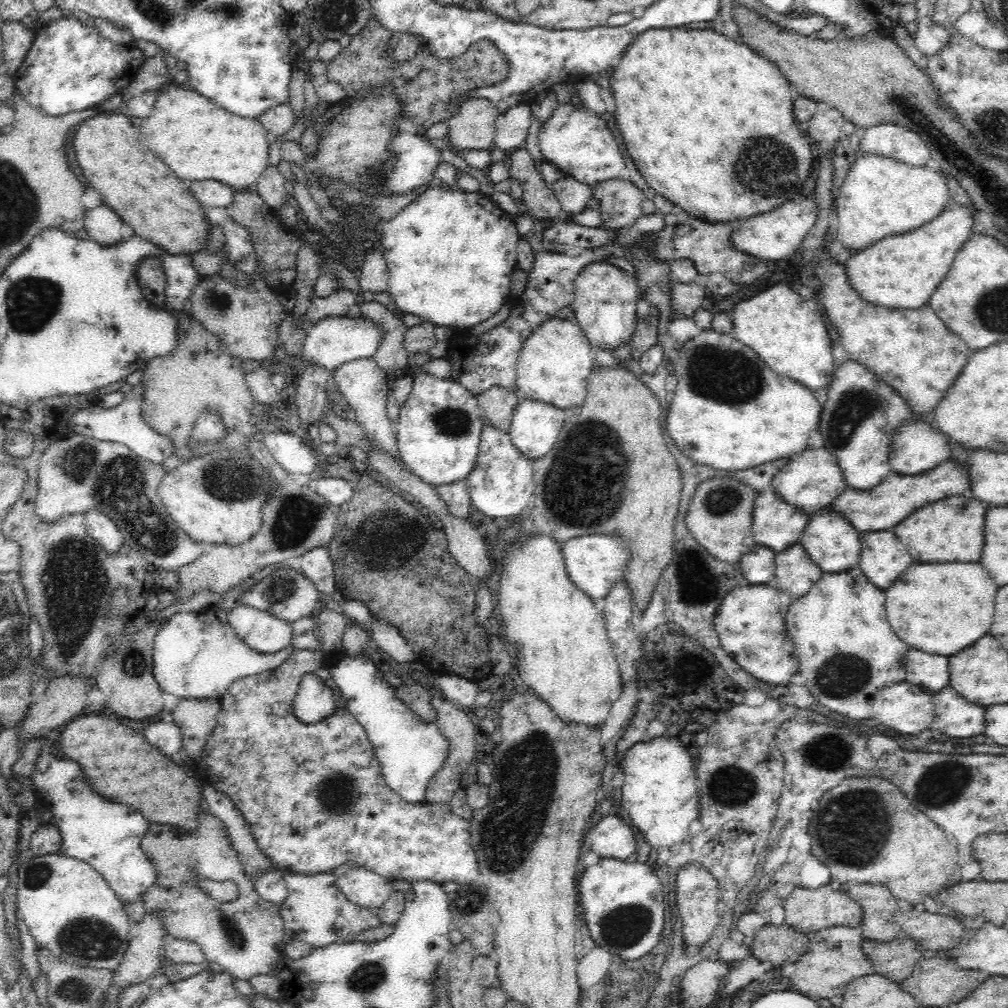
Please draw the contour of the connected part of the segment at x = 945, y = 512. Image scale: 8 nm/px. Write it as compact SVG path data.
M972 494L956 495L923 506L892 529L900 542L910 550L910 556L920 564L936 562L980 562L984 546L984 516L986 508Z

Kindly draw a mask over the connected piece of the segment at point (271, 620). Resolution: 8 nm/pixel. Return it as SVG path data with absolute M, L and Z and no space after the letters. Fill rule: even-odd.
M243 604L227 611L227 619L238 638L258 652L278 652L290 645L294 637L288 622Z

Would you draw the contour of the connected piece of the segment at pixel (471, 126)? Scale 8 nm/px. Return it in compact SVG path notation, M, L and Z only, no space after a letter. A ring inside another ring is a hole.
M481 94L462 102L457 114L447 121L450 145L462 150L489 149L499 116L497 108Z

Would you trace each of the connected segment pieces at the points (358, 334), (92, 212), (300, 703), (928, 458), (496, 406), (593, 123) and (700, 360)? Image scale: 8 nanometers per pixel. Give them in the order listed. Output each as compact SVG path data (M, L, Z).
M327 316L310 327L304 339L301 359L304 363L315 362L331 372L344 364L356 359L373 358L380 341L383 339L383 330L376 323L365 316L347 317Z
M106 204L85 211L85 229L89 238L102 247L114 246L124 241L123 220Z
M315 673L302 675L300 686L292 697L292 709L296 718L298 718L300 722L308 725L327 719L337 711L332 690L326 685L324 680Z
M922 421L902 425L893 436L889 452L891 471L902 476L922 476L950 460L950 440Z
M492 386L477 395L480 406L484 408L485 424L491 424L502 431L509 432L516 405L522 400L516 390L506 390Z
M558 105L554 110L554 116L550 118L550 122L546 122L546 126L542 126L539 134L540 148L544 162L553 164L559 168L565 176L575 178L578 182L591 187L596 182L603 180L619 178L620 170L625 168L622 152L618 148L616 139L612 136L610 130L602 118L597 116L588 116L586 108L576 108L573 105Z
M713 328L682 342L678 350L680 361L670 364L678 384L671 394L666 428L675 445L700 468L721 474L750 470L778 460L790 461L810 448L807 443L810 432L818 428L822 410L813 390L776 374L754 350L731 335L718 334Z

